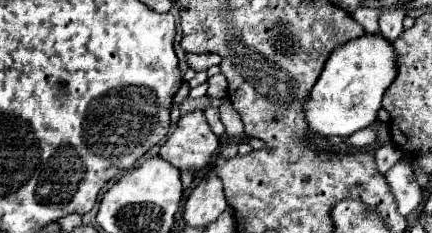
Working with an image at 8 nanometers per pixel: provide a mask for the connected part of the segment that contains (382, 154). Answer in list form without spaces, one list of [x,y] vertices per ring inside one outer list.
[[[382,145],[382,149],[376,149],[374,157],[376,157],[378,171],[382,174],[386,174],[386,171],[402,157],[402,151],[400,151],[400,149],[384,149],[384,145]]]

